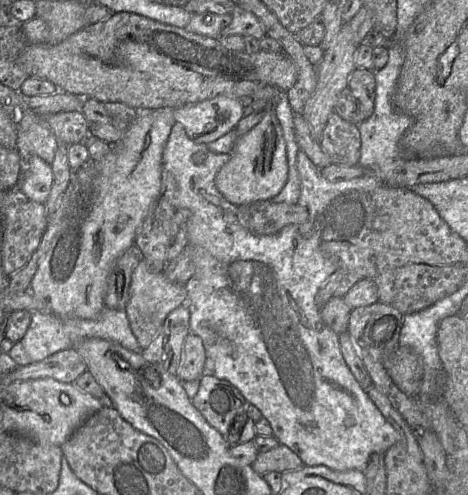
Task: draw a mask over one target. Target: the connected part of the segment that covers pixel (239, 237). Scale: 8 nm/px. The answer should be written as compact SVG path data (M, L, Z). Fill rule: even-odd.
M286 92L278 96L274 112L286 144L288 173L285 185L270 200L299 205L308 211L308 218L302 223L287 225L273 235L256 235L244 228L237 216L238 206L228 202L216 188L215 177L229 161L229 153L217 154L209 151L207 144L194 143L179 123L172 127L164 147L162 166L174 175L177 182L175 209L182 208L188 213L187 239L195 265L194 274L185 284L190 333L202 339L206 357L214 361L213 375L229 381L250 404L256 406L271 424L273 436L279 444L295 452L304 465L323 465L336 471L365 471L370 456L385 453L399 440L399 434L356 380L343 358L339 336L324 323L316 305L319 289L337 269L336 264L320 250L320 224L323 211L339 194L348 190L370 191L386 184L373 176L343 181L325 179L320 168L299 149L294 113Z

